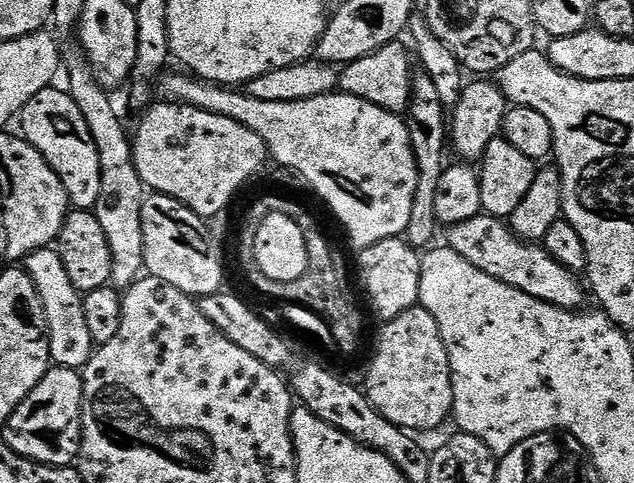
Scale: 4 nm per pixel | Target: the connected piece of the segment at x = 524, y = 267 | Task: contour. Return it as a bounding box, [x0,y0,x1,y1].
[448,213,587,312]

